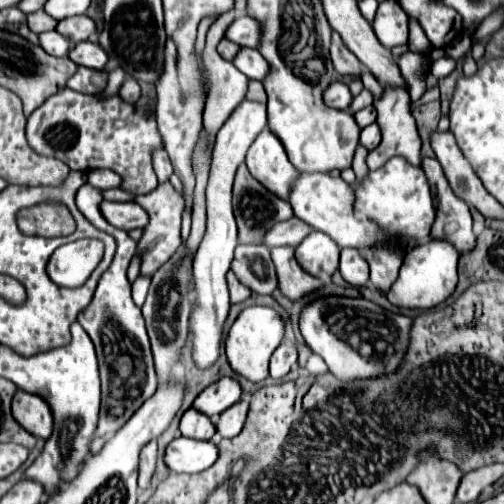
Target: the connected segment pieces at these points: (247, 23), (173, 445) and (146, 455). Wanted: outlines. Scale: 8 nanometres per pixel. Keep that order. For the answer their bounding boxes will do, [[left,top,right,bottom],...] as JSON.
[[226,16,262,48],[166,438,218,474],[138,440,158,490]]

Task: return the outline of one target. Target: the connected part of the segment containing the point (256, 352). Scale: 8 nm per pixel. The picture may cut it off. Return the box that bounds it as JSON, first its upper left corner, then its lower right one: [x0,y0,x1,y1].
[226,306,284,382]

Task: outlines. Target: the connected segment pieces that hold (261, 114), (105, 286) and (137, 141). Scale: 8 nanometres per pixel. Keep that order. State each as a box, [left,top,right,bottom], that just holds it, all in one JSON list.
[[190,100,266,370],[76,184,156,436],[26,88,164,194]]

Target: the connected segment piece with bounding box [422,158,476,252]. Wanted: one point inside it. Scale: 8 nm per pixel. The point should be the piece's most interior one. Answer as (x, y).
(453, 222)

